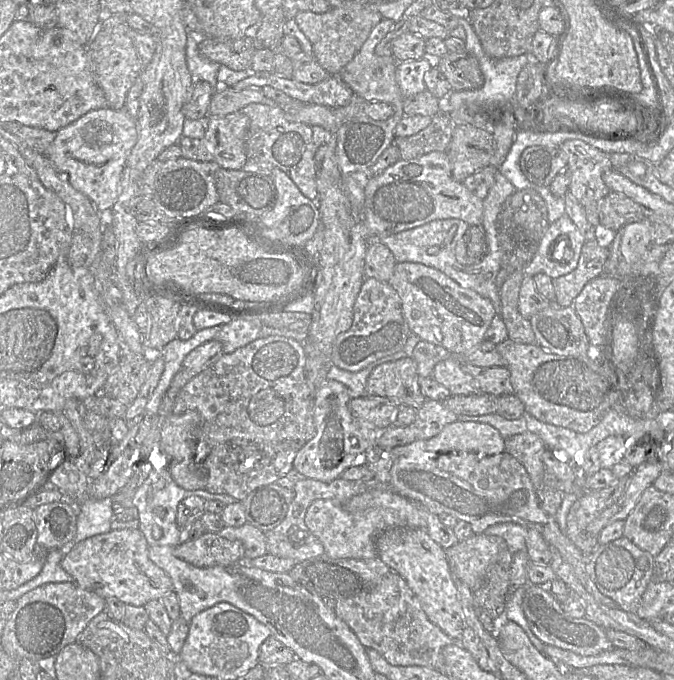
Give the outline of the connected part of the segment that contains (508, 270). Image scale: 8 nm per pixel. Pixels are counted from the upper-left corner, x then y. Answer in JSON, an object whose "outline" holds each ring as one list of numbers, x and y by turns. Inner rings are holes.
{"outline":[[533,188,516,190,504,201,497,217,499,243,503,249,503,266,496,277,498,290,512,272,523,270,532,260,549,224,546,203]]}

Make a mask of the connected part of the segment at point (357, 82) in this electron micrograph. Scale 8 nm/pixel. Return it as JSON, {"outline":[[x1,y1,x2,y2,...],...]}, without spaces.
{"outline":[[382,19,371,31,369,37,362,45,358,53,352,60,340,71,339,77,351,88,356,96,363,98,367,102,386,102,389,103,398,119,405,115,403,112,404,96,401,93,396,80,396,67,398,62,393,56,378,56,375,53,377,44,393,28,395,22,390,19]]}

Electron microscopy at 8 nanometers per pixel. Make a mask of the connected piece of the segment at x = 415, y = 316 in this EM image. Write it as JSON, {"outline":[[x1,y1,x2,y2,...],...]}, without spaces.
{"outline":[[397,262,394,268,393,275,388,281,388,283,390,286,392,286,396,290,396,292,398,293,401,299,402,312,403,312,404,318,407,322,407,325,411,333,416,334,420,338,420,340,424,340,424,341,427,341,432,344,445,348,446,350,450,351,453,355,464,355,470,352,476,346,478,346,485,339,485,333,487,329,489,328,492,319,494,318,495,315,497,315,496,309,494,308,492,302,488,298,481,296,480,294,478,294,472,289,463,288,456,281,448,277,446,274,444,274,440,270,420,264,420,263,412,263,412,262,398,263]]}

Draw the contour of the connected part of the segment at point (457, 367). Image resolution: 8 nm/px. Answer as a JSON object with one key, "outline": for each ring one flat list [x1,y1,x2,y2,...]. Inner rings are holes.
{"outline":[[454,358,437,363,432,377,446,387,451,395,470,395,480,392,474,378,466,373,462,369,462,363]]}

